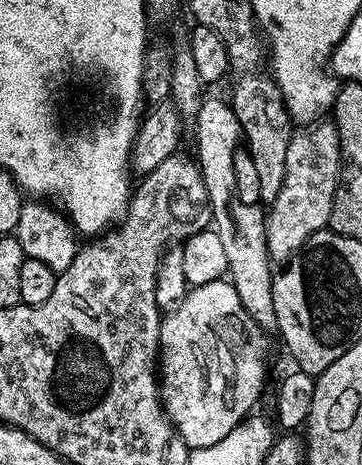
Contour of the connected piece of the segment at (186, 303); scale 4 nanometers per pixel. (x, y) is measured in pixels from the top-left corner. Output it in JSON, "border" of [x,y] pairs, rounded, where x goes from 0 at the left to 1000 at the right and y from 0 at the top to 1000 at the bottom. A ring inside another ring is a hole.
{"border":[[[608,602],[588,609],[561,611],[558,615],[536,615],[522,630],[481,667],[464,669],[445,686],[445,751],[439,755],[439,837],[445,843],[445,869],[456,875],[456,895],[478,912],[478,923],[494,929],[494,938],[530,966],[572,963],[575,957],[597,955],[616,938],[627,938],[633,929],[666,908],[688,899],[696,873],[721,856],[721,837],[732,830],[732,794],[740,791],[743,778],[743,727],[746,720],[735,712],[715,705],[715,697],[704,697],[704,688],[693,688],[693,680],[682,680],[682,662],[671,662],[671,654],[660,654],[660,628],[649,628],[641,606],[630,602]]]}

